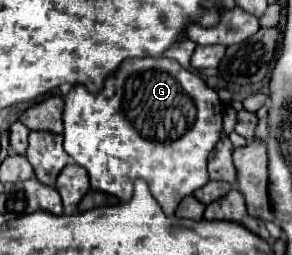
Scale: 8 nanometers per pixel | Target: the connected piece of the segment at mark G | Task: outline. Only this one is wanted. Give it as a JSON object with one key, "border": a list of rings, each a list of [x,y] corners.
{"border":[[[142,57],[136,61],[124,61],[118,75],[106,79],[100,93],[92,95],[84,85],[74,85],[64,97],[62,133],[63,148],[78,165],[88,171],[92,189],[116,195],[120,202],[132,199],[132,183],[136,177],[148,181],[150,193],[160,203],[166,215],[174,215],[180,199],[192,195],[208,181],[208,155],[220,141],[224,107],[218,93],[210,89],[200,75],[186,71],[178,61],[166,57]]]}

